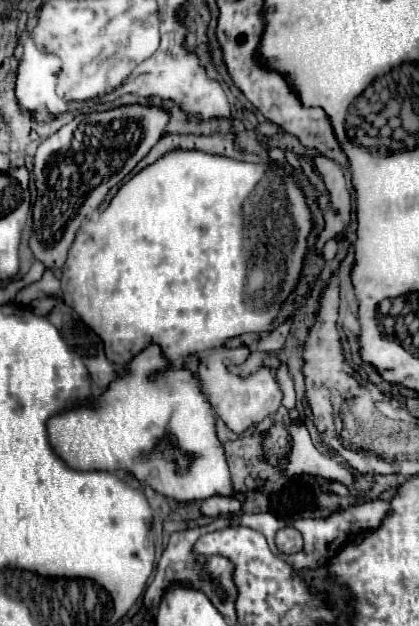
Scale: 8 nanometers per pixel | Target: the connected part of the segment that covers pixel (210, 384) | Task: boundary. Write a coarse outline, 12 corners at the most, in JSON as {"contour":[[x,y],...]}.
{"contour":[[250,348],[200,354],[198,376],[216,414],[236,434],[278,410],[270,368],[246,378]]}

